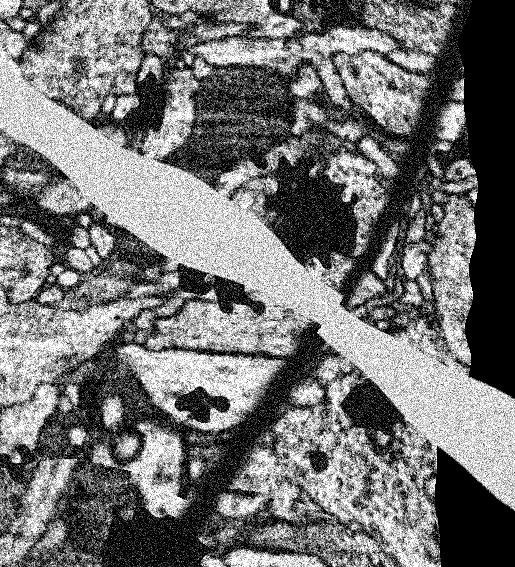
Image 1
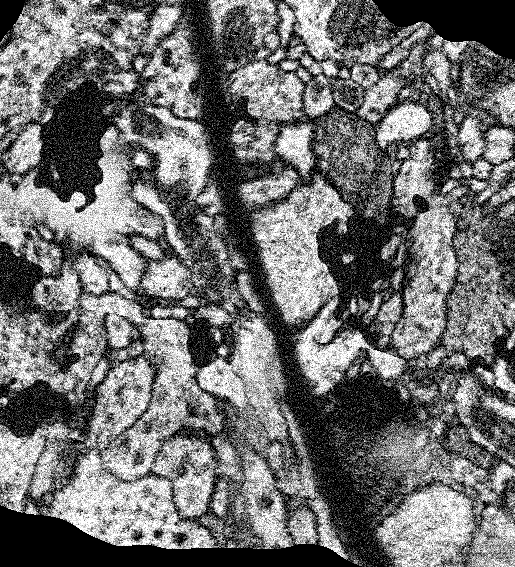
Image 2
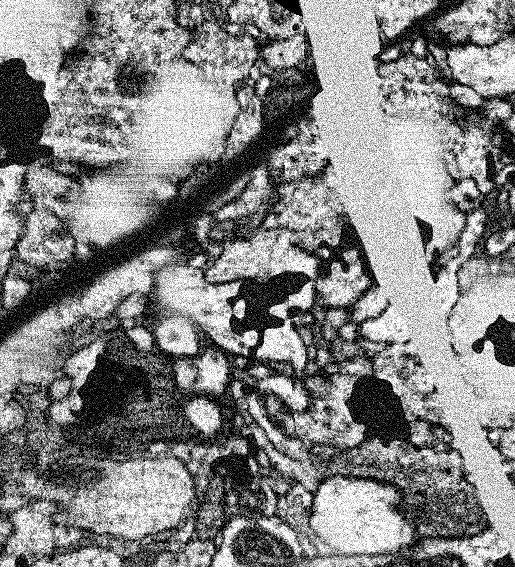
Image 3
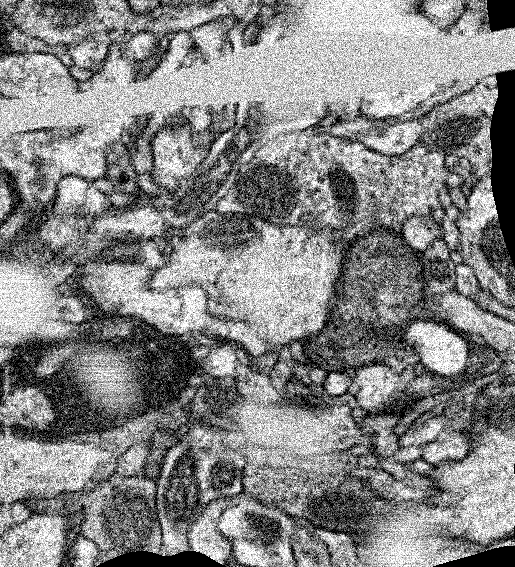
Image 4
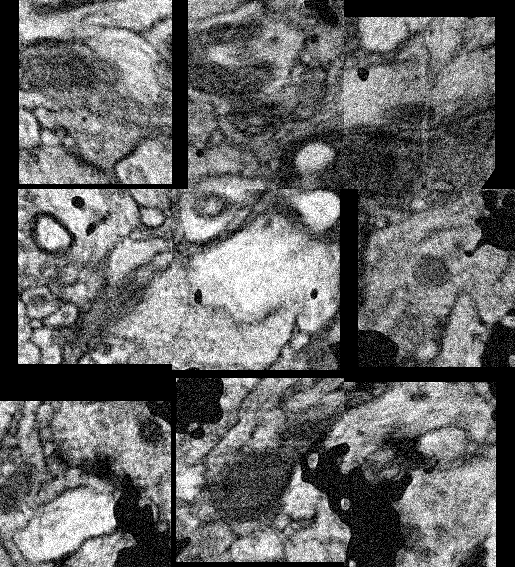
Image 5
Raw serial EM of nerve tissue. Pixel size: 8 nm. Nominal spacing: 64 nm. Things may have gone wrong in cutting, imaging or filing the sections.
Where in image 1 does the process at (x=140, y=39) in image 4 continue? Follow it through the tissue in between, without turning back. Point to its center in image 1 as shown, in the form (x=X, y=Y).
(x=169, y=131)

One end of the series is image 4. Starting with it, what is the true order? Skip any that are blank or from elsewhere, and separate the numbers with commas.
4, 2, 5, 3, 1

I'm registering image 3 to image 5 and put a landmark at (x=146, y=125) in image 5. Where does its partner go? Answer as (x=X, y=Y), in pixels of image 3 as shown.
(x=343, y=464)

